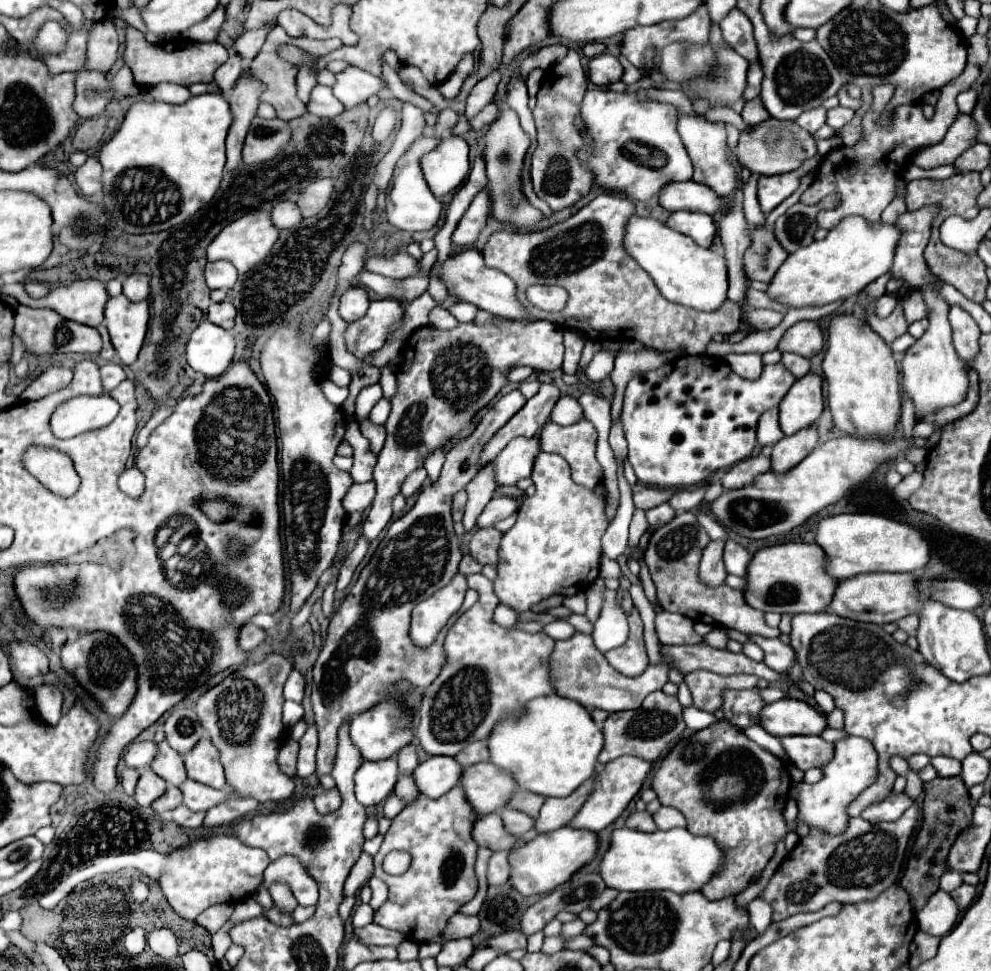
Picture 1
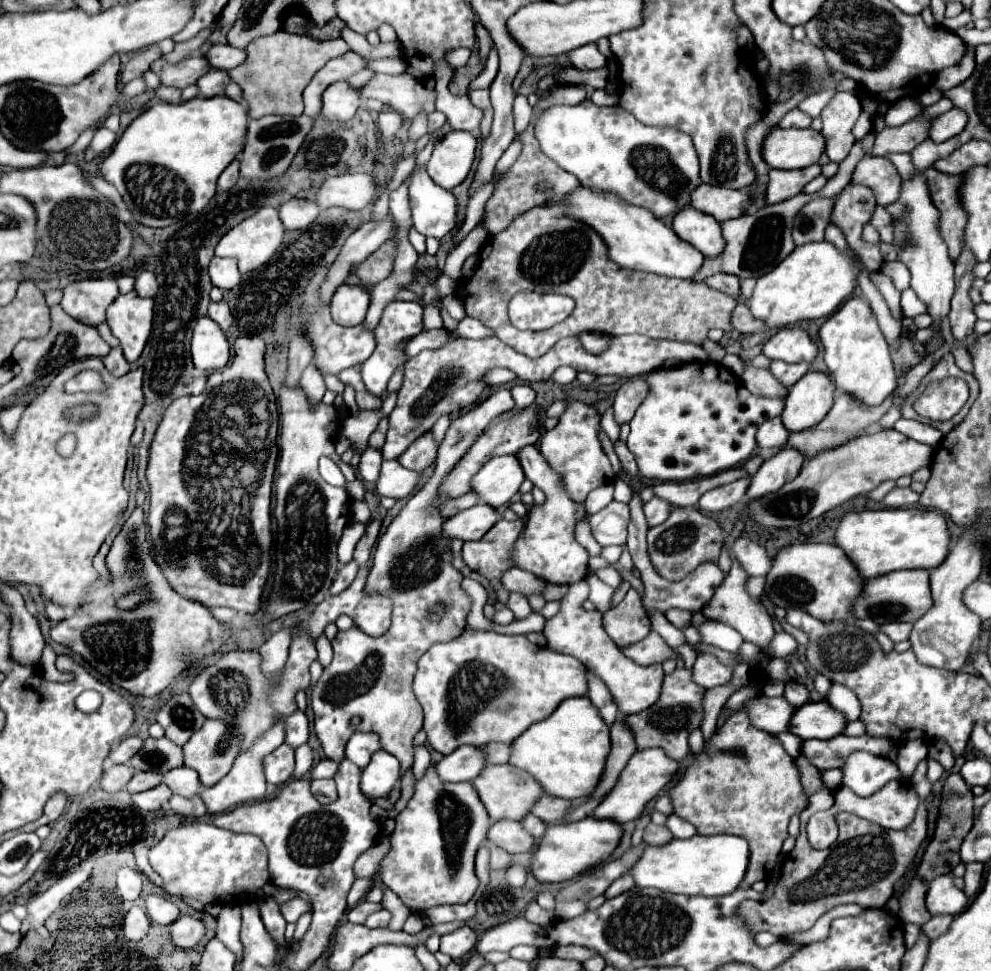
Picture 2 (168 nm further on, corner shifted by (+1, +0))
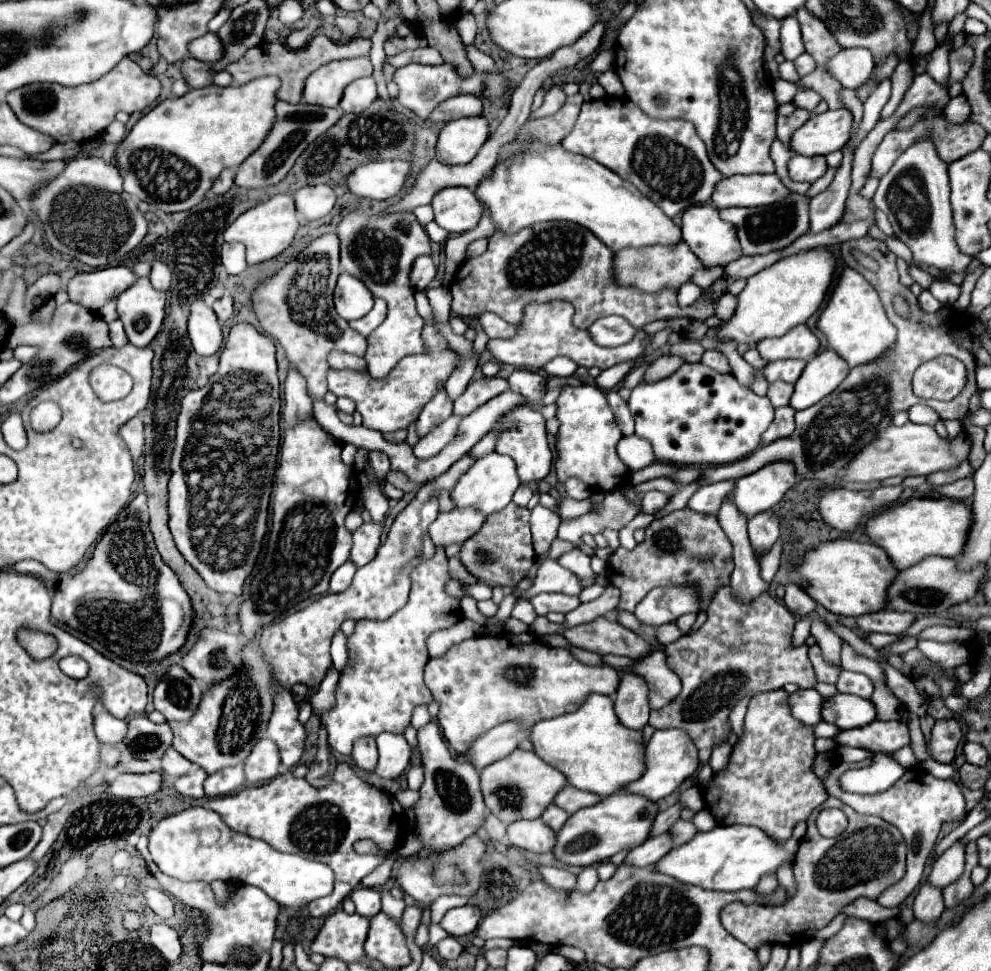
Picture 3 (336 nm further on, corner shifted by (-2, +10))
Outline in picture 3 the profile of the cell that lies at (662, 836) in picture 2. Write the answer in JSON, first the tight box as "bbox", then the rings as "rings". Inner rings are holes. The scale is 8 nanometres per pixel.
{"bbox":[669,818,697,846],"rings":[[[681,818],[669,828],[671,840],[673,840],[673,844],[677,844],[677,846],[681,846],[685,840],[689,840],[689,836],[693,836],[693,832],[697,832],[697,828],[695,828],[691,822],[681,820]]]}

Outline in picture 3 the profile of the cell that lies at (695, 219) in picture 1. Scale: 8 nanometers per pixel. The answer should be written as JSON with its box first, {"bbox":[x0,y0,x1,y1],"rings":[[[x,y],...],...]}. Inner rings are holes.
{"bbox":[683,204,741,266],"rings":[[[695,204],[683,212],[683,240],[705,266],[727,266],[741,258],[733,224],[721,220],[711,204]]]}

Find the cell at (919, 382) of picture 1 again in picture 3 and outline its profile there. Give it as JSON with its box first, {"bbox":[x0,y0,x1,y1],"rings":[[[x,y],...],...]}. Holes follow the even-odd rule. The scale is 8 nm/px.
{"bbox":[873,140,973,274],"rings":[[[931,140],[915,142],[899,156],[889,174],[881,178],[873,196],[873,204],[887,214],[897,238],[909,246],[917,264],[949,270],[953,274],[965,270],[971,264],[973,258],[965,256],[955,242],[947,164],[939,160]]]}

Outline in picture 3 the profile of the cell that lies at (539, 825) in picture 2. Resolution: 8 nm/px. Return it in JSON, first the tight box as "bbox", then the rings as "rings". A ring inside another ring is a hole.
{"bbox":[541,804,569,832],"rings":[[[551,804],[551,806],[543,812],[543,816],[541,816],[541,820],[543,820],[551,830],[555,830],[555,832],[565,824],[567,818],[569,818],[569,814],[567,814],[565,810],[557,808],[555,804]]]}

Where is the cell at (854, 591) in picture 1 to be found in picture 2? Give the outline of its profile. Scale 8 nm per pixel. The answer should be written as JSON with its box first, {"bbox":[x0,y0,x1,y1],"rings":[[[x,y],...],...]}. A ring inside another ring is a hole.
{"bbox":[854,570,934,624],"rings":[[[898,570],[878,578],[870,578],[864,584],[860,598],[854,602],[856,618],[872,618],[876,624],[886,622],[916,622],[934,604],[930,592],[930,570]]]}

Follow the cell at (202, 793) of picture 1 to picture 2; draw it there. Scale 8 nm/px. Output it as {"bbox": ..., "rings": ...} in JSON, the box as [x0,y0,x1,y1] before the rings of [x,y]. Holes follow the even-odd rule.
{"bbox":[164,766,202,798],"rings":[[[180,766],[180,768],[174,768],[174,770],[168,770],[164,774],[164,782],[168,784],[168,788],[178,794],[178,796],[184,796],[184,798],[190,798],[194,794],[198,794],[202,790],[202,784],[198,780],[198,774],[196,770],[190,770],[186,766]]]}

